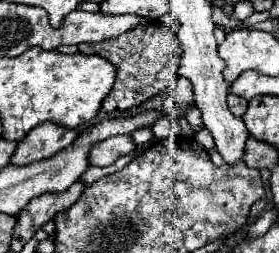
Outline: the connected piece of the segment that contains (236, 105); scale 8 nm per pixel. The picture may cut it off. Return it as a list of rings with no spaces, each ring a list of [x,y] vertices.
[[[227,94],[227,104],[235,116],[243,116],[247,110],[247,100],[243,100],[241,96],[235,96],[235,94]]]

